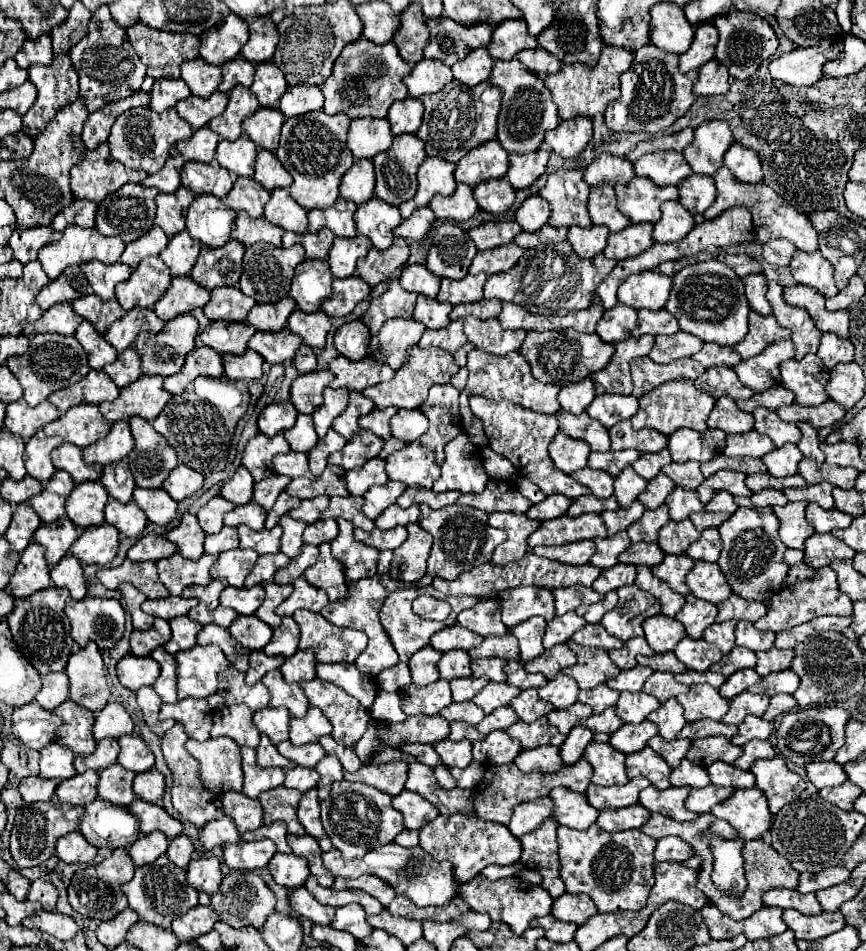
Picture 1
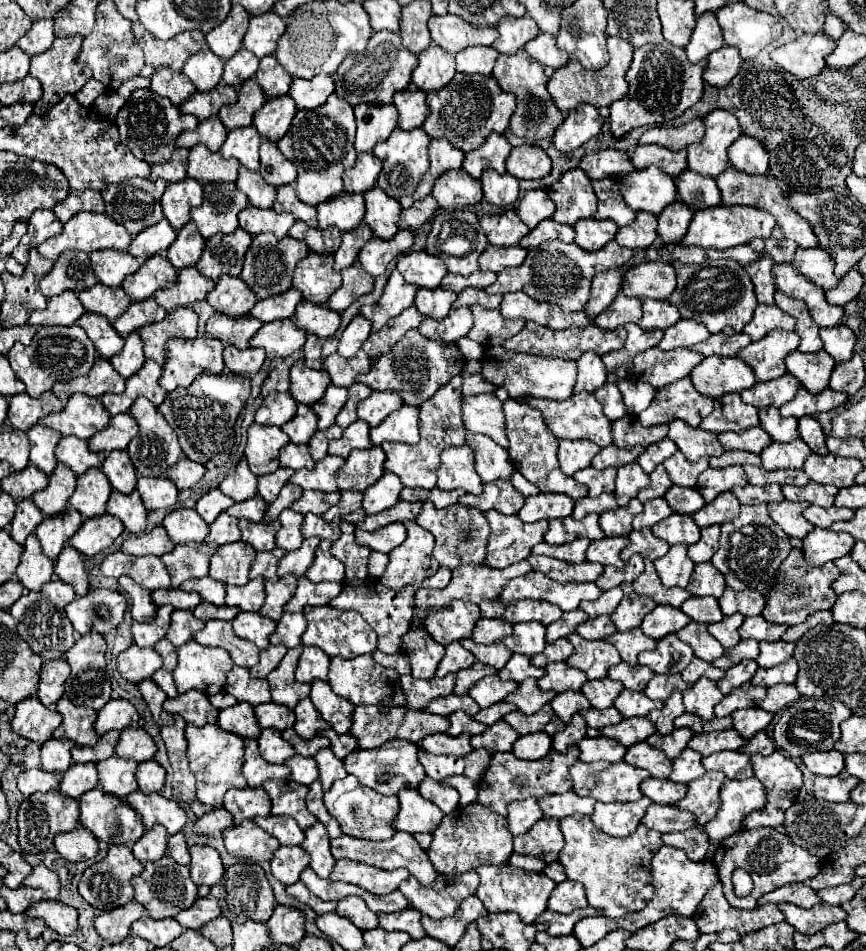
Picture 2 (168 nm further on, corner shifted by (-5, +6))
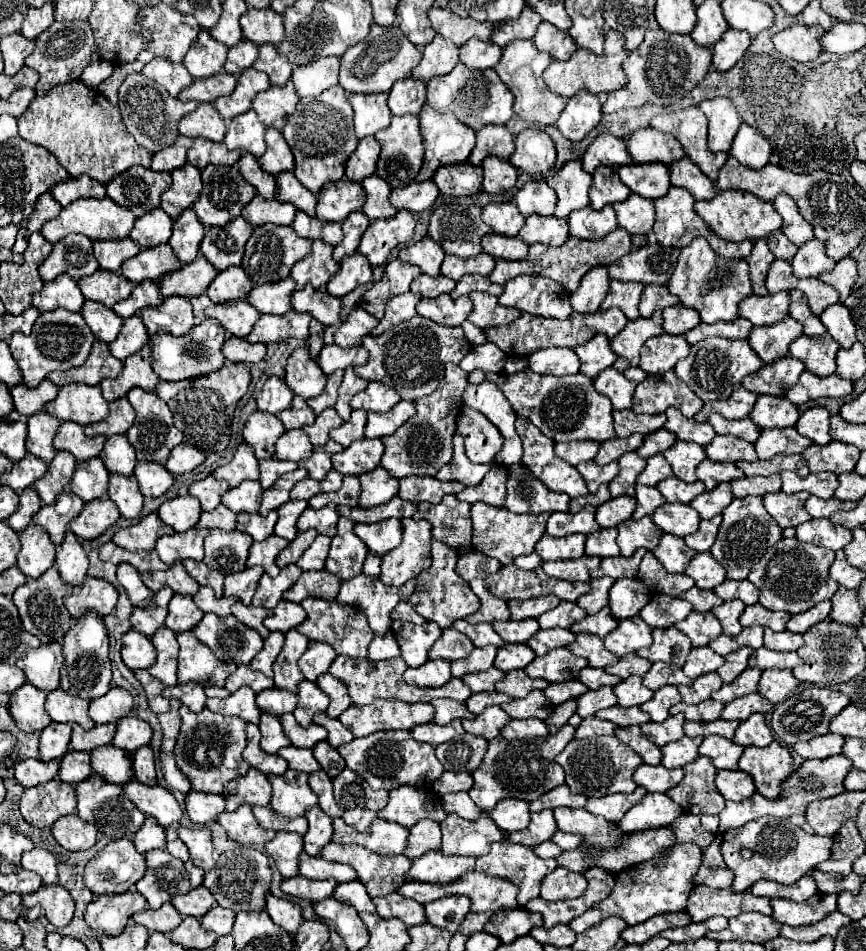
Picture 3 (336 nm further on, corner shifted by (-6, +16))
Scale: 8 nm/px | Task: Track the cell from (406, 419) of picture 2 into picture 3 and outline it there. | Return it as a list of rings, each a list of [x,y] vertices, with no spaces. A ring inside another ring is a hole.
[[[401,400],[399,404],[395,404],[395,408],[391,408],[389,412],[383,412],[383,414],[369,412],[365,438],[383,438],[383,436],[395,432],[413,414],[415,414],[415,404],[407,402],[407,400]]]

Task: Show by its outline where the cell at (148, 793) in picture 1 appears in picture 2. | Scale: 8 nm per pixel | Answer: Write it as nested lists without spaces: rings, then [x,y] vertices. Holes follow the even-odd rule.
[[[156,760],[140,762],[138,770],[136,770],[136,780],[138,780],[140,792],[144,792],[144,794],[160,792],[164,786],[164,780],[166,780],[166,770]]]

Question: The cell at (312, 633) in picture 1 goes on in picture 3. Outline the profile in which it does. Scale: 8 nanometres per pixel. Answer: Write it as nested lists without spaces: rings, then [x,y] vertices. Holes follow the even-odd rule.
[[[307,598],[301,602],[301,606],[307,612],[307,618],[297,628],[301,634],[305,634],[309,640],[319,640],[319,642],[331,644],[339,656],[349,656],[349,658],[365,658],[367,656],[367,648],[369,648],[375,632],[371,632],[363,612],[359,612],[355,606],[339,604],[337,600],[331,602],[331,600]]]

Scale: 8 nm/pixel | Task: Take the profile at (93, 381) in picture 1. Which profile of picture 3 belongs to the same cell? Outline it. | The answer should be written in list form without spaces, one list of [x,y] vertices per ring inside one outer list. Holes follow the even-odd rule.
[[[95,340],[89,358],[85,360],[83,366],[71,368],[65,372],[51,372],[47,380],[51,380],[55,386],[65,386],[71,382],[81,382],[81,384],[99,384],[103,378],[115,378],[119,376],[123,364],[121,360],[113,358],[109,352],[109,346]]]

